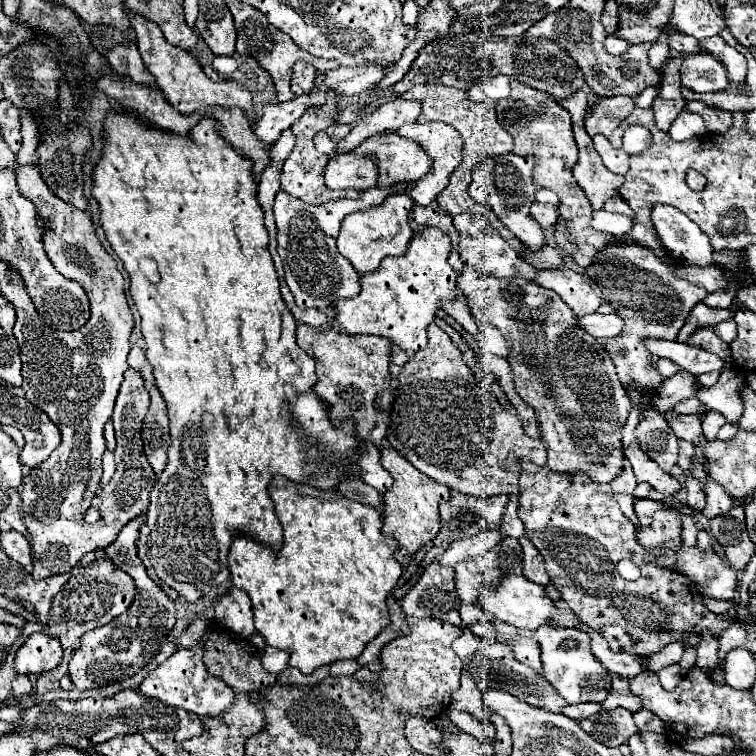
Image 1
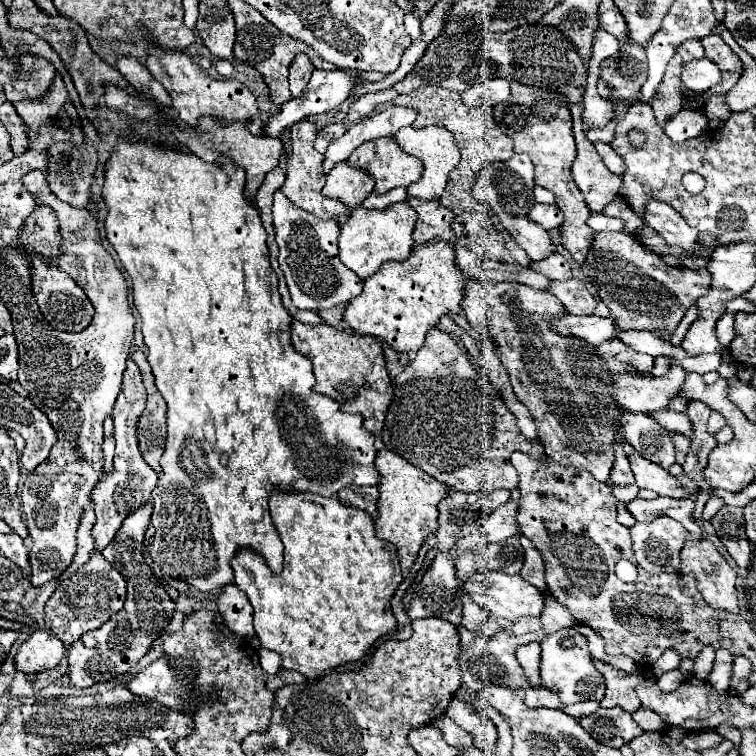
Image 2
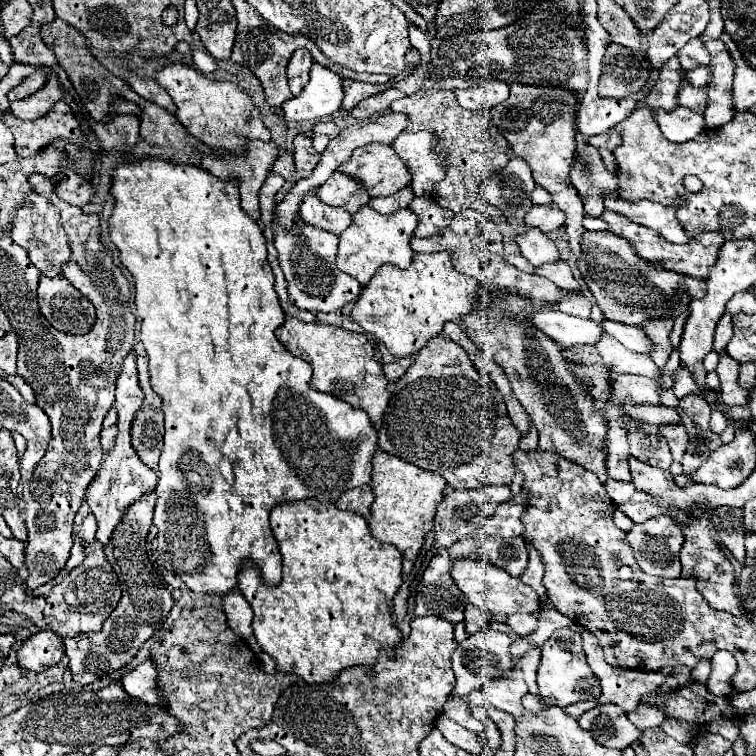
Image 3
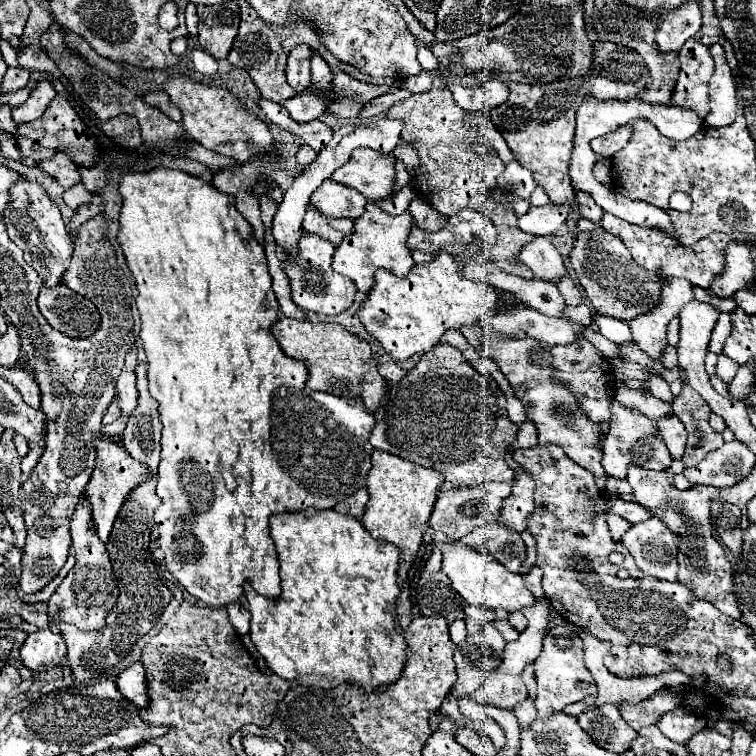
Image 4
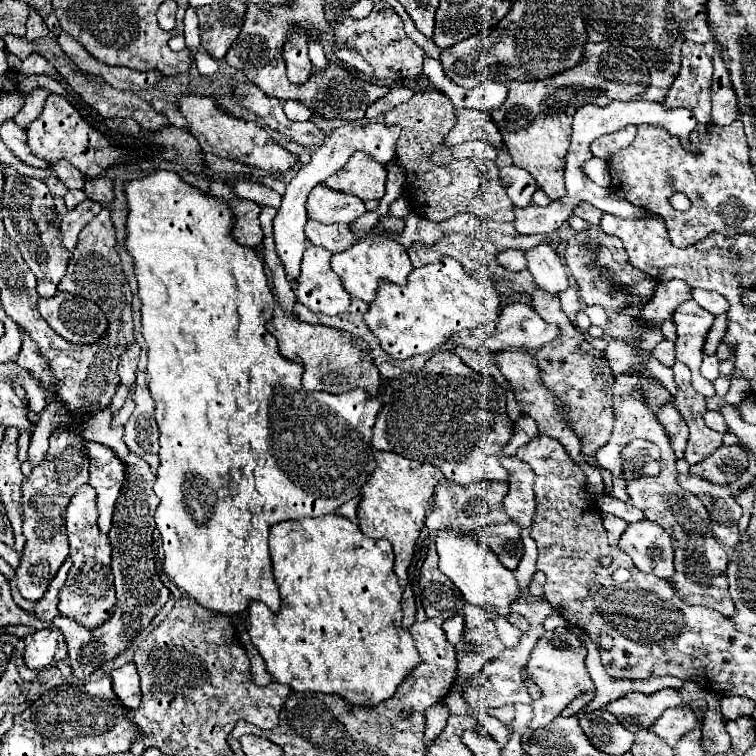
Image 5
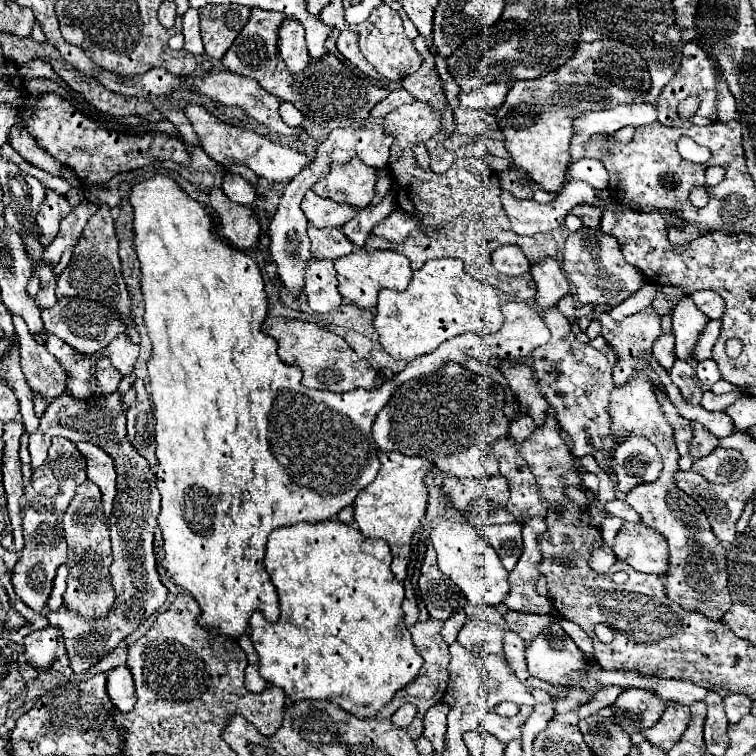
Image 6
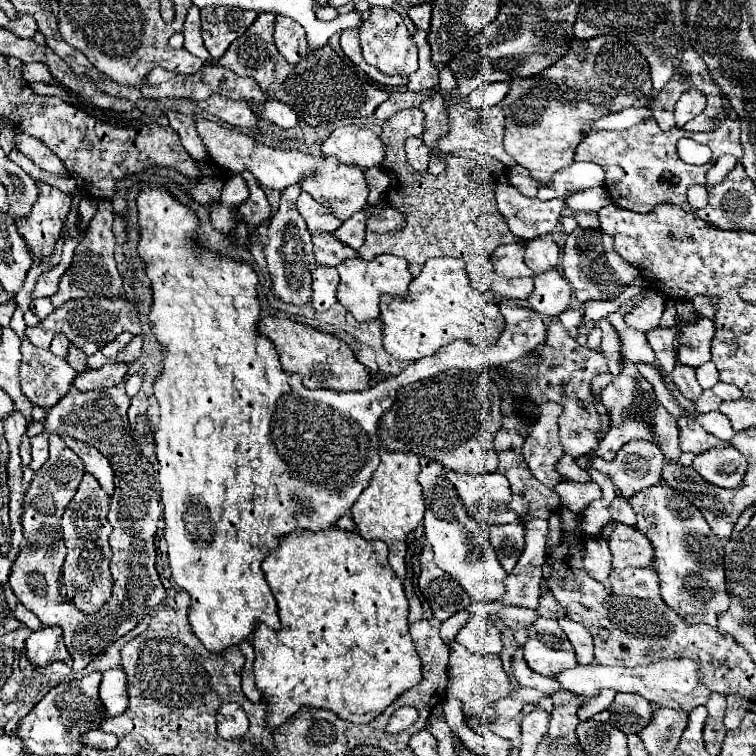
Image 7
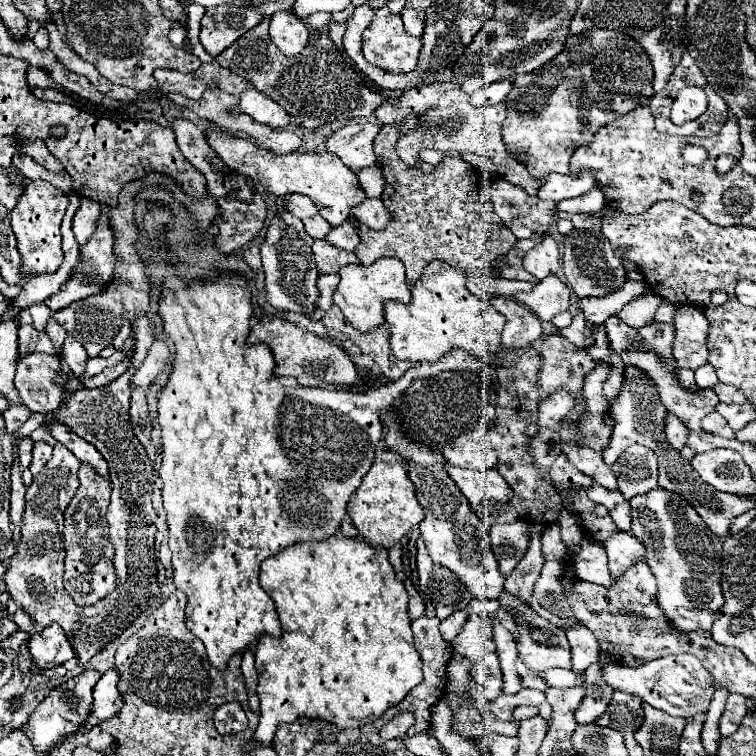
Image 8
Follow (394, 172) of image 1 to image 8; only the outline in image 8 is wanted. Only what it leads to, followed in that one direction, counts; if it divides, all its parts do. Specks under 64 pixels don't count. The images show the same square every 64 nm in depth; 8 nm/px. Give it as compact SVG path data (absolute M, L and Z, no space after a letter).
M208 134L208 144L216 150L216 154L222 158L224 164L232 166L240 174L246 174L254 180L256 186L262 186L266 192L274 196L284 196L284 194L306 194L316 206L320 216L330 224L330 226L340 226L348 216L350 216L350 206L356 202L362 202L366 192L358 186L358 176L344 166L344 162L336 154L286 154L286 156L276 156L270 150L264 150L262 146L234 138L230 134Z

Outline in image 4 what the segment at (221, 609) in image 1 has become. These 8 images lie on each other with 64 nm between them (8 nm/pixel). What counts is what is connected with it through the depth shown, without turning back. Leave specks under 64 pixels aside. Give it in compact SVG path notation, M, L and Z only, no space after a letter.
M236 604L236 606L228 606L228 616L232 626L236 628L238 634L248 634L250 632L250 612L244 604Z

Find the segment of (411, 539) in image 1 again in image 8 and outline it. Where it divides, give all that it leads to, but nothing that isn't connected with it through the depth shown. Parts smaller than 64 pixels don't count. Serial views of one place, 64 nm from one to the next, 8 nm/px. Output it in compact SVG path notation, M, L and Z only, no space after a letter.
M378 448L372 468L362 478L362 484L356 488L356 492L352 494L348 502L348 516L352 518L352 524L356 526L360 536L370 546L386 548L390 554L390 564L394 566L396 572L402 572L402 560L400 560L402 536L408 534L414 526L418 526L424 520L424 512L420 510L420 504L416 500L414 486L408 480L406 468L408 466L404 458L400 458L400 454Z

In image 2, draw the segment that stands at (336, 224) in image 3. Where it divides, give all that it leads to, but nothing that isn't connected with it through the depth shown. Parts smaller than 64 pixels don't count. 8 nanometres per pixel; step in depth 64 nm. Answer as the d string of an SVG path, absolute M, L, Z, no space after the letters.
M300 122L300 124L292 126L292 134L290 134L290 138L292 138L292 154L290 154L290 160L288 160L288 174L286 174L286 182L282 186L282 192L298 208L302 208L306 212L312 212L320 220L336 220L342 226L348 220L350 210L342 202L324 198L320 194L320 190L324 186L324 178L320 178L320 162L324 160L324 154L318 154L314 150L314 134L316 132L318 132L318 128L312 122Z

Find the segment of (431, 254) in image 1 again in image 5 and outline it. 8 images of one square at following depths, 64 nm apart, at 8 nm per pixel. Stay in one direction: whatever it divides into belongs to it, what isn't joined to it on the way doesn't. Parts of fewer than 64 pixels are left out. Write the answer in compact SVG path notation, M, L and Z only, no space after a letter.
M444 256L440 262L412 270L406 286L382 282L376 300L366 312L366 324L380 340L384 352L396 360L406 360L436 350L444 338L462 330L498 322L498 316L500 300L494 282L468 276L458 260Z

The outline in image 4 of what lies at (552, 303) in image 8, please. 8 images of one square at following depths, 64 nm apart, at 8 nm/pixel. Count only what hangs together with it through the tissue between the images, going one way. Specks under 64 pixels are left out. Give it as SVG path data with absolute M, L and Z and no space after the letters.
M534 236L534 242L522 248L520 262L534 272L534 278L550 284L558 284L560 278L566 276L566 266L560 252L544 236Z

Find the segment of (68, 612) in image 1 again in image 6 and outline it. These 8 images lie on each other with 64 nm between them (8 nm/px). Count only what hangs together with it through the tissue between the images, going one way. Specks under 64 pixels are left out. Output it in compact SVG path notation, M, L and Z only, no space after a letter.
M86 480L78 486L76 496L72 498L64 520L64 534L68 544L68 588L64 594L64 606L76 610L86 620L96 620L110 610L114 602L114 590L110 584L110 564L112 564L112 550L110 550L110 526L104 522L104 508L102 508L102 492L100 488Z

